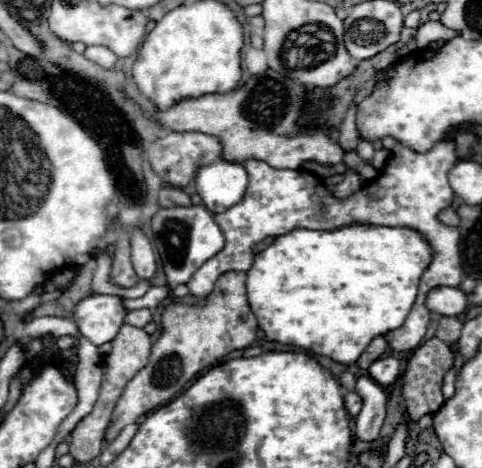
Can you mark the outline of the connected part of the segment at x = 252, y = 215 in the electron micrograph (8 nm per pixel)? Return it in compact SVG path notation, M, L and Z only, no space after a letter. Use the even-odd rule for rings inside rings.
M440 141L428 153L414 153L402 145L396 145L384 171L374 179L376 183L364 185L352 197L340 201L326 185L312 173L302 169L274 169L268 163L250 159L244 163L248 173L248 191L242 203L230 207L222 215L214 215L216 225L222 229L226 245L224 249L208 259L188 281L188 289L196 297L206 297L216 279L226 271L248 271L254 263L254 245L266 237L286 235L294 229L322 229L334 231L346 225L386 225L386 227L408 227L418 231L432 249L432 261L424 271L418 297L412 305L402 327L384 333L388 351L412 351L416 349L428 329L432 313L426 309L426 295L430 289L440 285L458 285L462 279L460 267L460 233L456 227L442 225L436 215L438 211L452 205L454 193L448 185L448 171L456 165L454 141Z

